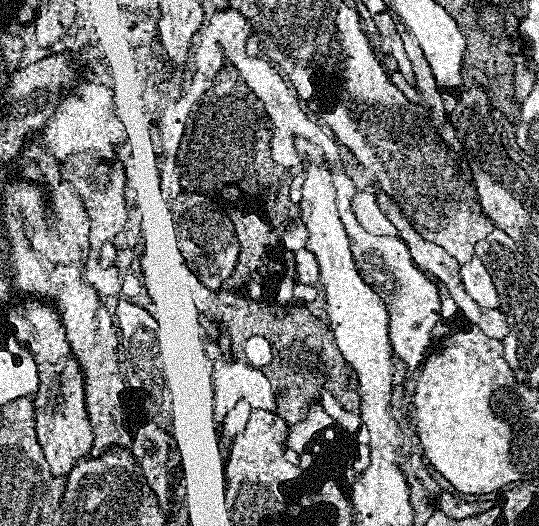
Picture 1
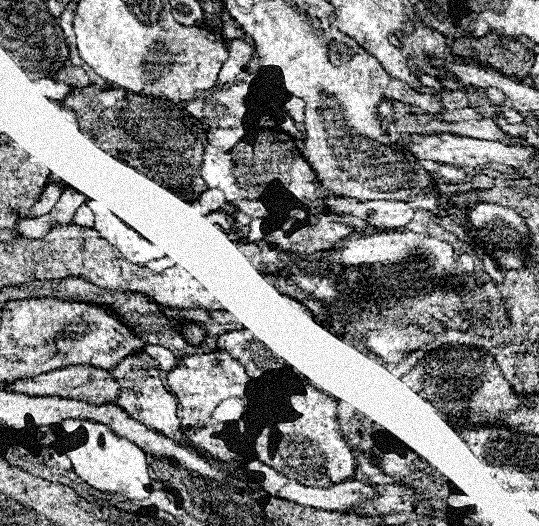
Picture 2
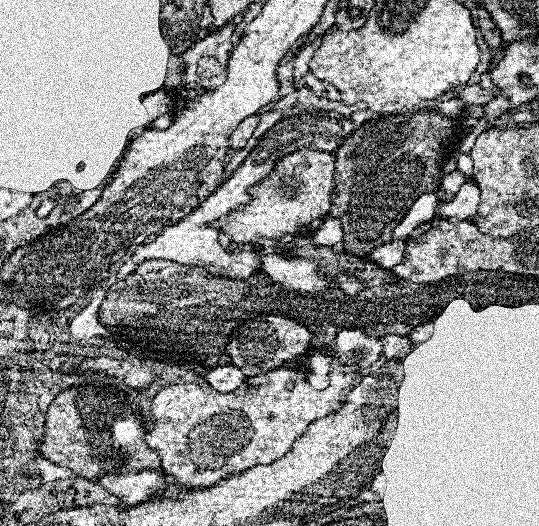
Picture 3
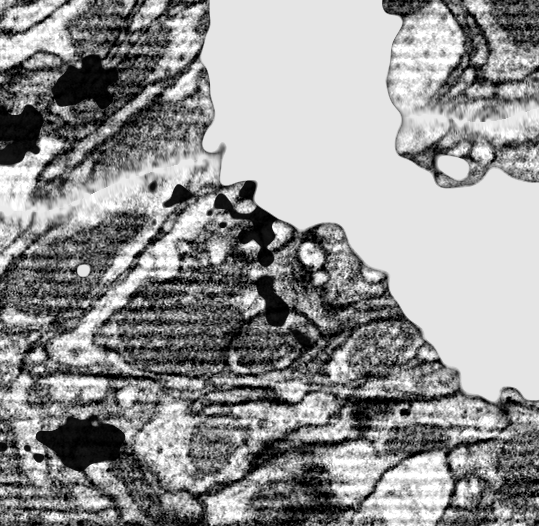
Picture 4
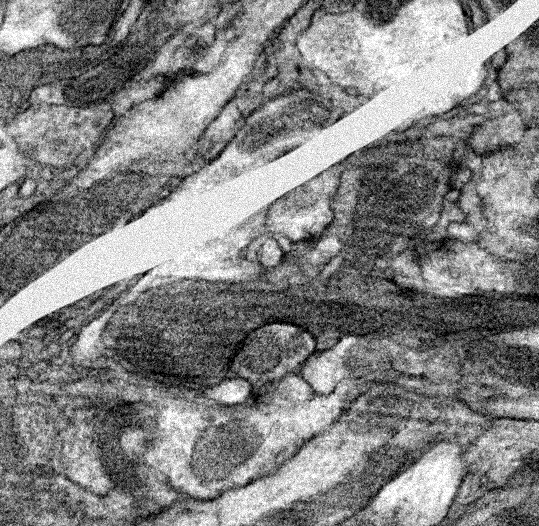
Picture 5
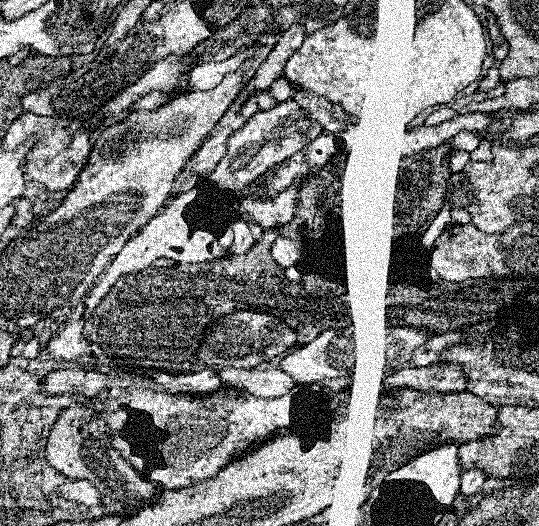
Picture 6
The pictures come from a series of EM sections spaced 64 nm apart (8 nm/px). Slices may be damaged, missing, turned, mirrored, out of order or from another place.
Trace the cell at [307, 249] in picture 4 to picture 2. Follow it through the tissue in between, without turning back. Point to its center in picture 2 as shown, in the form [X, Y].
[136, 250]

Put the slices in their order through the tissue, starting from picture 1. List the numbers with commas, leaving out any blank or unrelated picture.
1, 4, 6, 5, 3, 2

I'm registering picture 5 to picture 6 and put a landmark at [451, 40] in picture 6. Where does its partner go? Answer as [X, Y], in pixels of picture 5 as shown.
[431, 26]

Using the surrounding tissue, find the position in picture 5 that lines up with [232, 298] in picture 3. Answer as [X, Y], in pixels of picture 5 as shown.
[240, 310]

